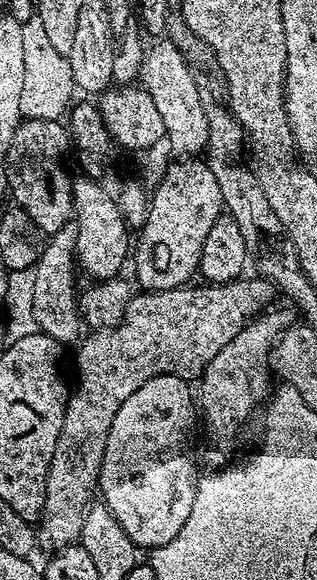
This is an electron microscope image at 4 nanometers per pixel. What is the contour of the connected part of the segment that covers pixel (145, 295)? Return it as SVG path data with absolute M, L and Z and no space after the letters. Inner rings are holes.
M259 275L251 276L223 283L204 283L201 284L201 289L181 287L137 292L130 299L116 325L110 329L89 332L79 342L75 350L76 385L74 381L68 395L66 415L62 419L62 435L58 435L58 443L54 443L54 455L50 459L50 471L46 475L44 512L40 514L35 526L36 539L41 550L44 548L48 549L47 551L55 551L79 542L84 520L94 504L92 496L96 497L98 493L100 468L103 465L103 455L106 453L111 423L122 403L147 380L154 379L160 373L172 373L185 379L199 378L210 359L214 359L214 355L218 355L218 351L222 351L226 343L236 338L257 314L271 306L268 304L272 301L272 293L274 294L272 282L265 281Z

